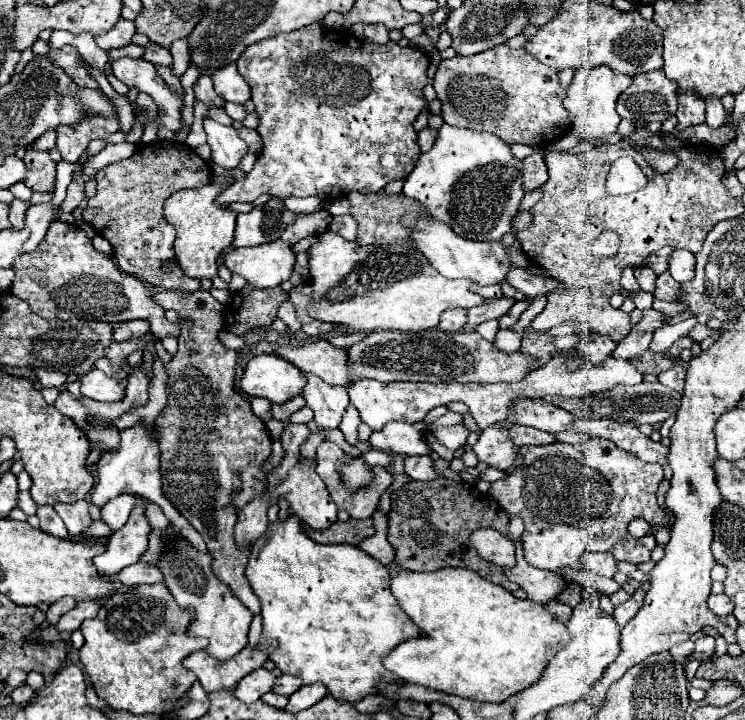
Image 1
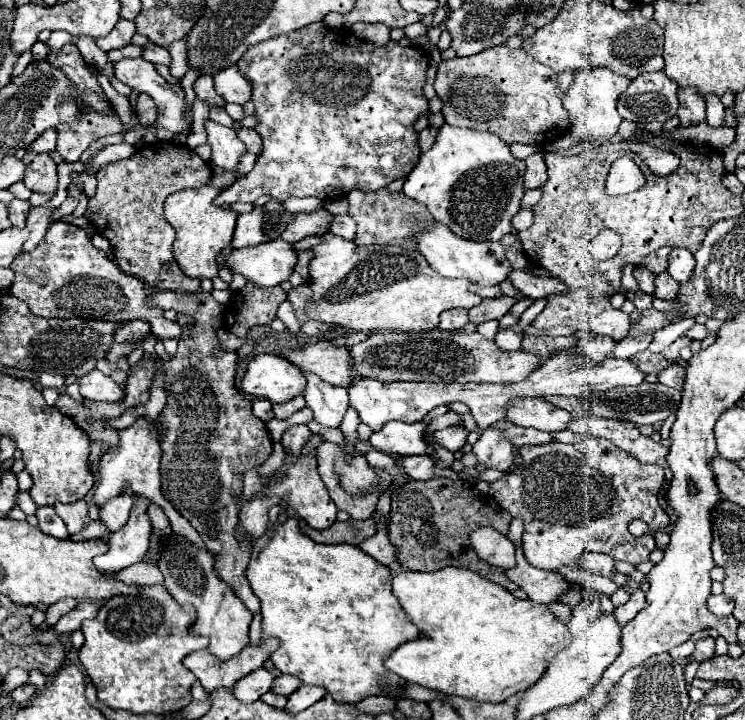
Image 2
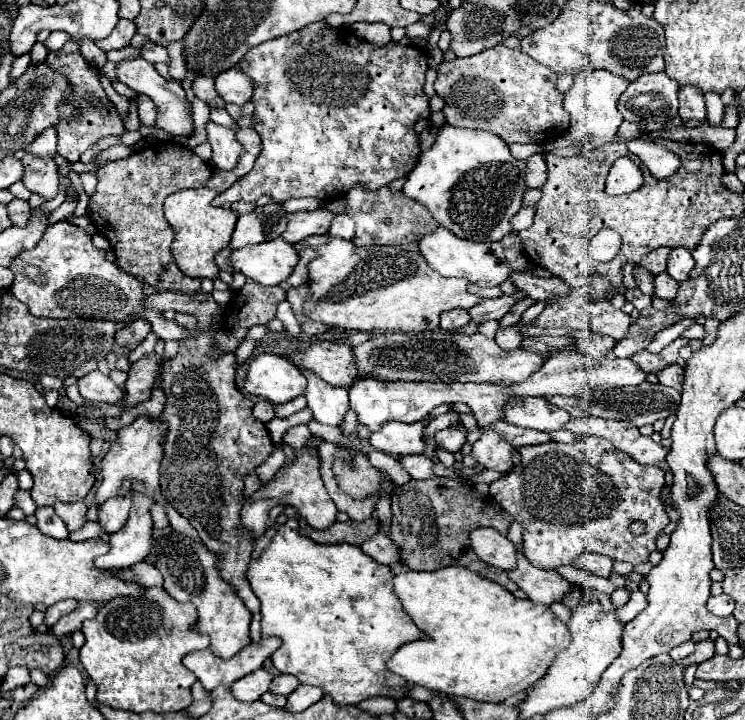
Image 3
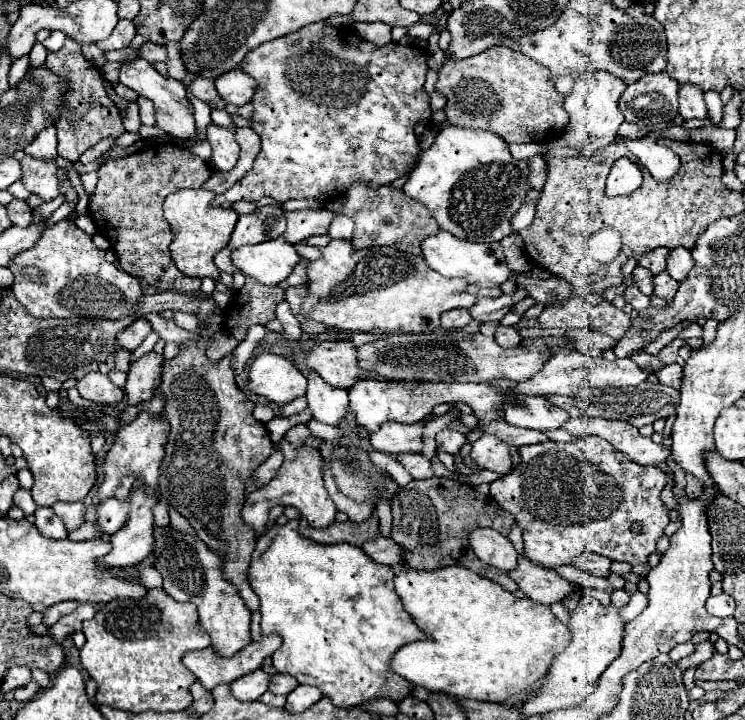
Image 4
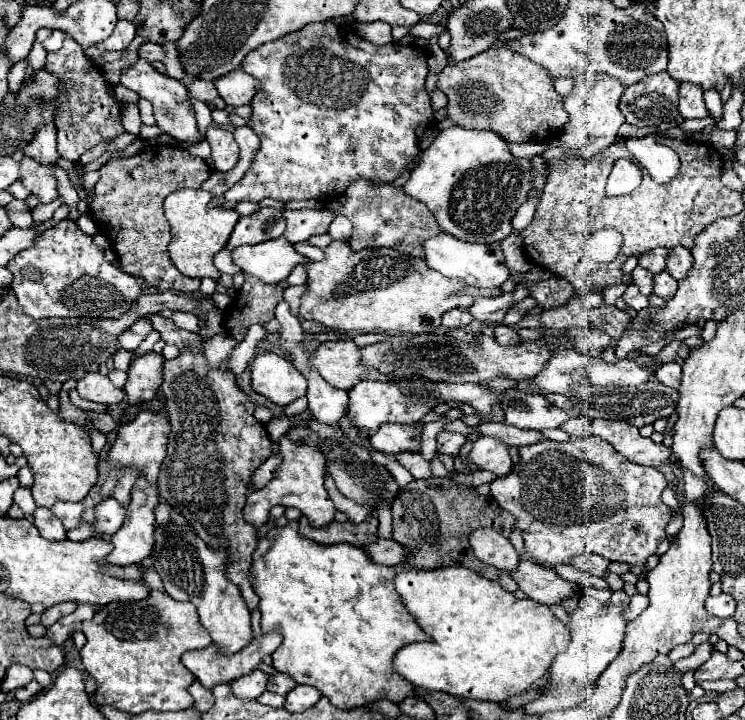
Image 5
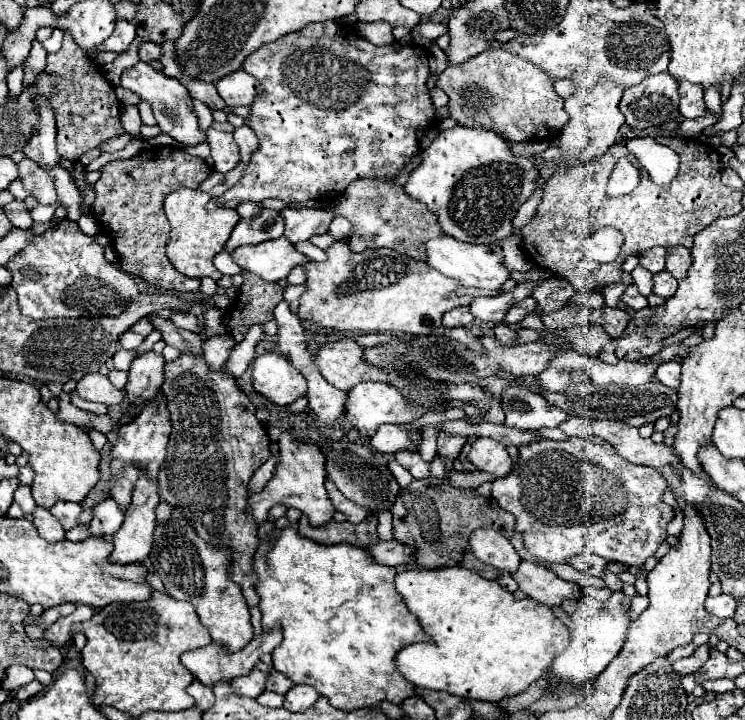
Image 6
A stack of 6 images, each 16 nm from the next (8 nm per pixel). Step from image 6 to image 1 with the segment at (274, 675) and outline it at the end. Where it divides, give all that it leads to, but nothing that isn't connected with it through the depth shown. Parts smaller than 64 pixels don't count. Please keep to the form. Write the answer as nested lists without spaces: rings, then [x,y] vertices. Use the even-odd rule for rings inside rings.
[[[282,674],[274,680],[274,686],[272,686],[272,692],[276,694],[282,694],[282,696],[290,696],[292,692],[296,692],[298,688],[302,686],[302,680],[298,676],[288,676],[288,674]]]

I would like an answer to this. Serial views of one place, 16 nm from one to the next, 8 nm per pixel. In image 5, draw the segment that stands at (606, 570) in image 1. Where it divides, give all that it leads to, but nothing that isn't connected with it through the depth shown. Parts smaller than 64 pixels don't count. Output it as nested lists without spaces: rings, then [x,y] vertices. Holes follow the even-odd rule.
[[[580,554],[576,558],[570,560],[570,564],[586,574],[592,574],[592,576],[604,576],[606,570],[608,570],[608,560],[598,556],[598,554]]]

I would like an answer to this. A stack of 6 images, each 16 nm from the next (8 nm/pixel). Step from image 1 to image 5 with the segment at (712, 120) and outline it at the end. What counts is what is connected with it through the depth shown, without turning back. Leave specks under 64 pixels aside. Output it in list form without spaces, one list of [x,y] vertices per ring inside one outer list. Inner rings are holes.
[[[710,88],[704,92],[704,100],[706,100],[706,106],[708,106],[708,112],[716,118],[716,122],[722,118],[722,100],[720,100],[720,94],[716,88]]]

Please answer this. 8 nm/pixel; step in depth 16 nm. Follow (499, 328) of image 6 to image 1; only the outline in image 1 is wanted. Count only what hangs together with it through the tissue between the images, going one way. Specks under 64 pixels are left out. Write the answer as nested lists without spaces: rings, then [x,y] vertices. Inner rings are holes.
[[[512,326],[510,330],[498,330],[496,340],[494,340],[496,348],[502,352],[516,352],[520,348],[524,330],[526,330],[526,326]]]

